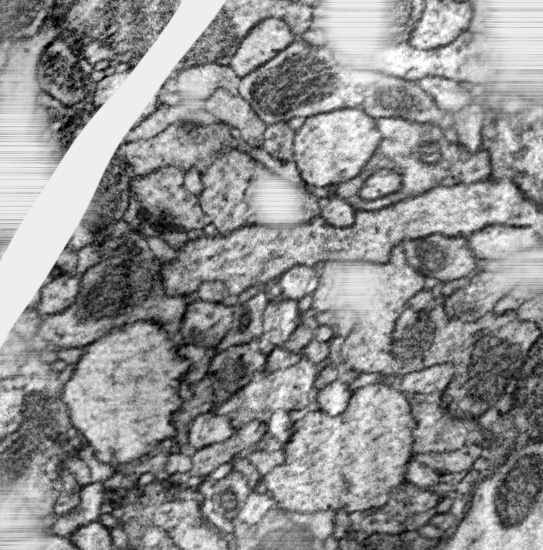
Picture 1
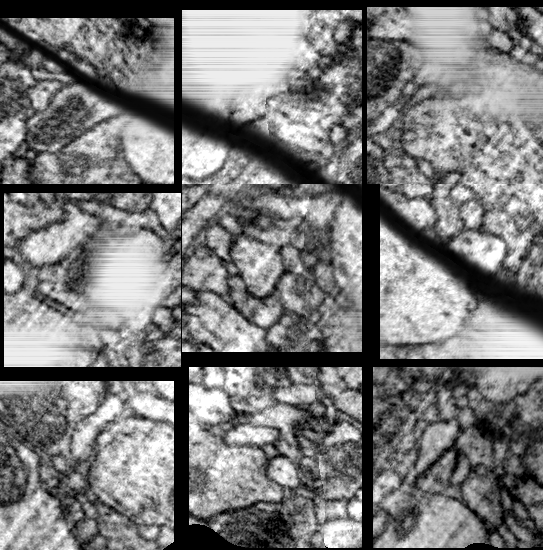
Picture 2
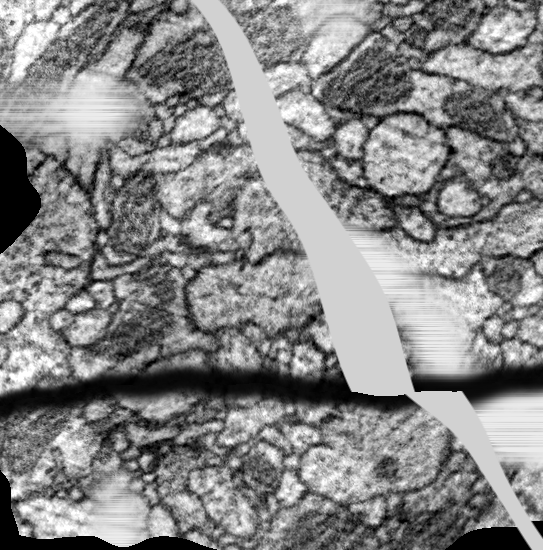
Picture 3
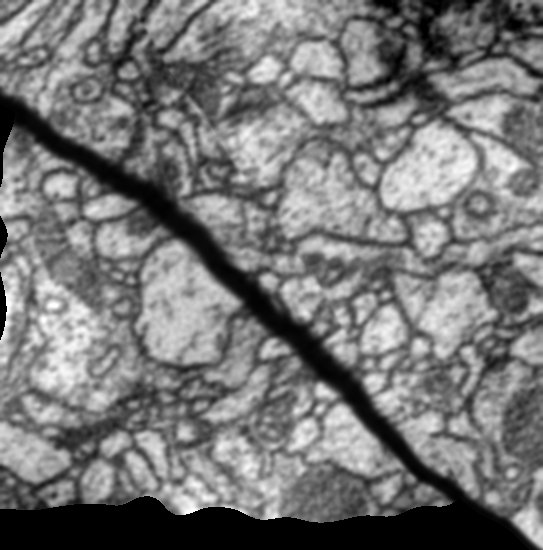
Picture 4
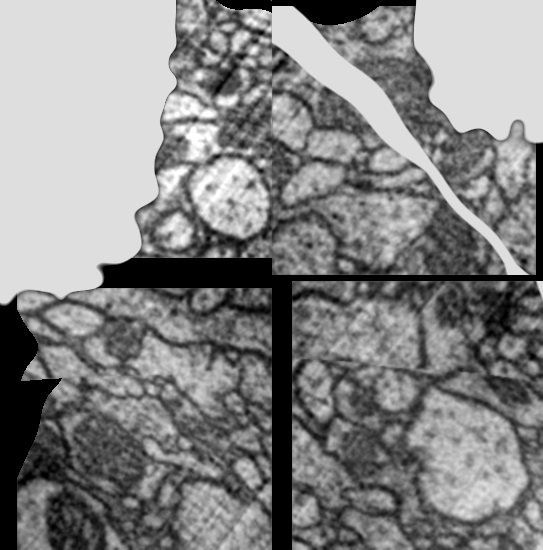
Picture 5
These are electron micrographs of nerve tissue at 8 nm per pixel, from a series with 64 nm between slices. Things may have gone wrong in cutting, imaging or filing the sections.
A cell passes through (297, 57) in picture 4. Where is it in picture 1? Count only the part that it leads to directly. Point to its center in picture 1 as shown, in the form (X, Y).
(197, 82)

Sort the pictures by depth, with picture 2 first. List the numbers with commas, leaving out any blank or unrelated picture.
2, 4, 5, 3, 1

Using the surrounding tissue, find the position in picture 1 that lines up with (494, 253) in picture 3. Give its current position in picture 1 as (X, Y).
(417, 233)

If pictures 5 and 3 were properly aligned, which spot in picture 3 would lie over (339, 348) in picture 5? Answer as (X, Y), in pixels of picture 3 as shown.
(257, 313)

